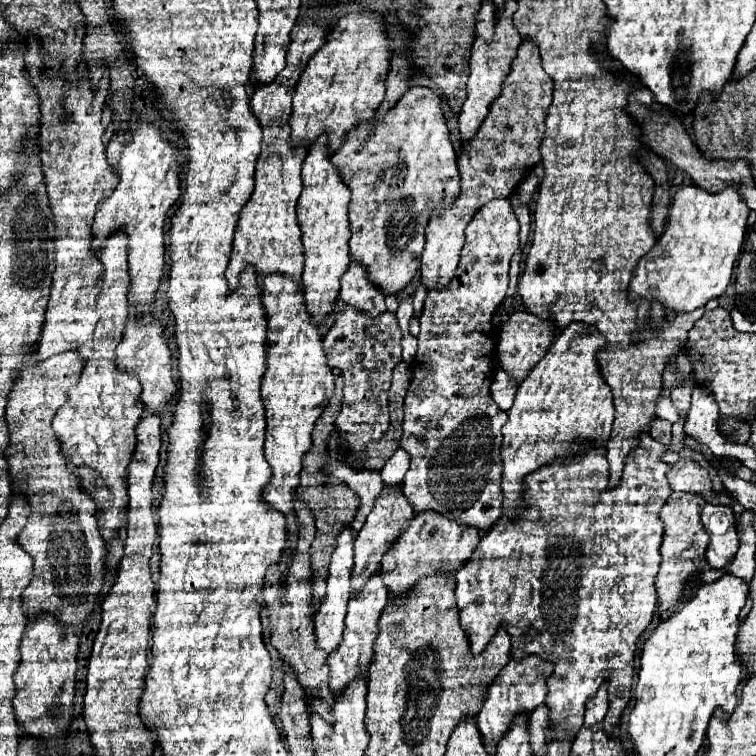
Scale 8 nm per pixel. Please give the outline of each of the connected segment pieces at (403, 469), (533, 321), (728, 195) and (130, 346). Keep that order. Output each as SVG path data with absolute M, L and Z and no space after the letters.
M397 447L393 457L381 469L383 483L387 483L387 485L401 485L403 483L403 475L407 473L407 469L409 469L409 455L401 447Z
M517 309L509 315L509 319L501 325L501 333L499 333L499 343L497 343L497 353L499 353L499 363L501 367L517 379L517 383L521 383L527 373L533 369L533 365L537 361L541 361L541 357L545 355L545 351L549 349L551 341L557 335L557 323L555 321L545 321L541 317L537 317L535 313L529 313L527 309Z
M697 185L677 189L669 207L669 223L655 247L641 257L633 271L629 297L643 297L647 303L659 299L669 313L693 311L713 297L721 297L733 277L733 267L745 243L749 207L733 185L721 193L705 193Z
M143 313L143 315L129 315L123 331L123 339L117 345L117 367L137 373L141 381L141 401L147 405L149 411L161 413L165 403L171 399L171 395L177 391L177 385L173 383L173 367L171 367L171 349L167 345L161 321L155 319L155 315Z

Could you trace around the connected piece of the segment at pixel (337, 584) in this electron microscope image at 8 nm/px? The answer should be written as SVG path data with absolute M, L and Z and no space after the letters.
M347 525L345 529L341 529L341 533L337 535L337 545L333 549L331 555L331 563L329 563L329 575L325 577L325 597L321 601L319 611L315 613L315 635L317 635L317 643L325 653L331 653L337 643L341 641L341 633L343 633L343 619L345 619L345 609L347 609L347 601L351 597L351 569L353 569L353 527Z

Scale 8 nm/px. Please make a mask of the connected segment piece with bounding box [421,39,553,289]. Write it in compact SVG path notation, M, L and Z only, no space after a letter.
M523 39L523 43L517 49L517 57L513 59L511 71L505 79L505 85L501 89L501 95L489 107L489 113L487 113L485 121L481 123L481 127L477 129L477 133L473 135L473 139L461 143L461 151L459 151L459 159L457 159L459 173L461 173L459 197L455 197L451 201L451 205L445 205L441 211L433 213L433 217L425 229L427 243L425 243L425 251L421 255L421 281L427 289L443 287L455 275L455 269L459 263L459 253L461 253L463 241L465 241L465 229L467 229L469 221L473 219L473 215L487 201L497 199L497 197L509 197L513 193L513 189L517 189L517 185L521 183L521 177L525 177L525 173L531 173L531 169L541 161L539 147L543 141L545 117L547 117L547 109L551 105L551 93L553 93L553 79L541 67L537 45L531 39Z

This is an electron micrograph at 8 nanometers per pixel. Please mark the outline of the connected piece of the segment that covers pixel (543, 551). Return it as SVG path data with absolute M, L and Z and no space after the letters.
M649 433L639 435L639 445L627 455L623 475L613 489L609 489L605 445L591 447L585 441L575 443L581 445L577 453L557 457L525 477L525 507L515 517L499 517L493 527L483 531L473 557L455 571L461 629L465 629L471 641L471 653L481 653L497 627L503 627L511 635L511 655L515 659L537 653L553 661L555 669L549 677L549 697L545 701L549 707L549 727L557 725L571 735L583 723L585 701L597 693L603 681L610 682L609 690L629 689L627 699L613 703L613 717L607 717L607 731L613 731L625 701L631 699L637 641L651 623L657 607L655 577L661 563L659 547L663 535L659 511L671 495L667 483L671 465L661 461L669 447L655 441Z

